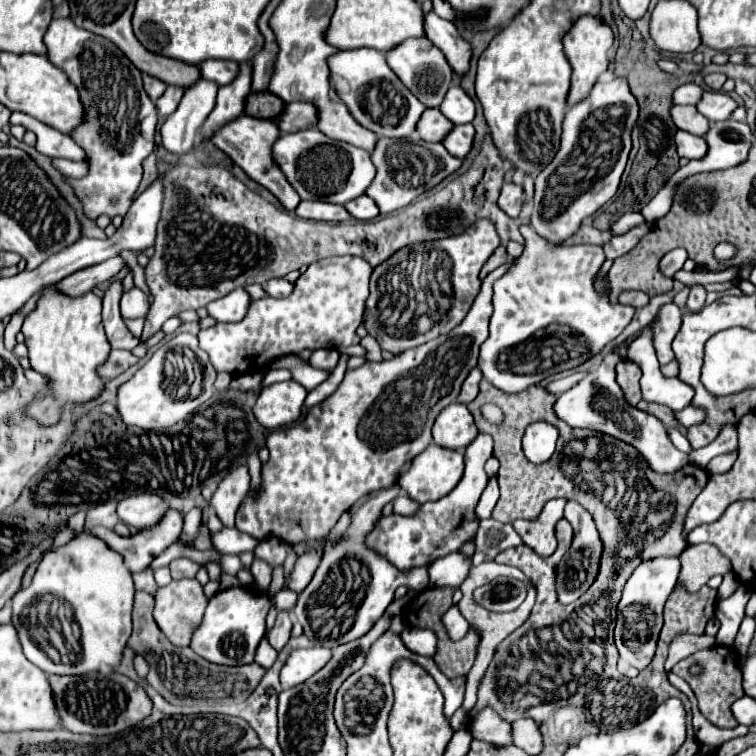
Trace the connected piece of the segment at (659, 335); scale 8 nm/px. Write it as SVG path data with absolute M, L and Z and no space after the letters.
M665 304L659 310L657 318L653 320L653 332L655 332L653 342L655 342L659 364L669 364L673 360L671 342L679 328L681 328L681 310L675 304Z

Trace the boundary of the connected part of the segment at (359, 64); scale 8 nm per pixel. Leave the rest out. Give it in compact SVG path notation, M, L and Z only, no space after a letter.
M369 48L339 50L327 58L327 66L331 72L331 88L335 88L337 96L347 104L351 116L361 126L373 130L377 136L387 138L403 138L415 130L425 106L411 94L409 88L403 86L403 82L387 66L385 54Z

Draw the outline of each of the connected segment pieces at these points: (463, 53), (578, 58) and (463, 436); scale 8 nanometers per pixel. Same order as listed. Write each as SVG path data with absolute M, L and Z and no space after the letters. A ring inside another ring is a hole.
M425 12L425 36L443 50L447 62L457 74L467 72L471 60L471 46L459 36L459 30L439 18L435 12Z
M583 16L577 18L571 30L563 36L563 50L573 68L571 74L571 90L569 90L569 104L577 104L587 98L589 90L593 88L595 80L609 68L609 48L613 46L613 32L611 28L597 16Z
M465 404L447 406L433 424L433 442L443 448L465 450L475 436L477 427Z

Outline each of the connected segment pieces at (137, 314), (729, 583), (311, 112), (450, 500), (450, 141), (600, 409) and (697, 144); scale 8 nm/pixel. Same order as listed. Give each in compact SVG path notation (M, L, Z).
M131 288L121 298L121 314L123 318L143 318L149 312L149 300L147 294L139 288Z
M725 574L723 576L723 584L717 590L719 598L729 598L737 590L737 586L739 586L739 582L735 580L735 574Z
M305 102L285 104L285 114L275 122L281 132L299 132L317 126L317 108Z
M479 434L465 450L465 472L459 484L441 500L427 502L415 516L391 514L381 518L375 530L367 536L367 546L385 556L393 566L409 570L413 566L429 566L433 560L457 552L473 534L477 532L479 518L475 516L475 506L481 492L487 486L487 474L483 464L493 456L493 438L489 434Z
M461 124L461 126L453 126L453 132L449 132L441 144L445 146L445 150L449 150L449 154L463 158L471 150L473 136L475 136L473 124Z
M631 336L623 342L623 346L621 346L619 352L607 354L605 360L601 362L601 366L597 370L589 372L587 378L583 378L581 382L577 382L567 392L559 394L557 400L555 400L555 404L553 404L555 416L559 420L567 422L573 428L597 430L597 432L615 436L615 438L619 438L619 440L635 446L647 458L649 466L655 472L675 472L683 464L687 464L687 454L679 452L671 444L671 440L669 440L663 424L655 416L651 416L647 412L641 412L641 410L633 408L631 404L627 404L627 400L623 398L623 392L621 392L619 384L615 382L615 364L627 356L629 344L631 344Z
M677 130L675 134L675 144L677 144L677 154L685 158L703 158L707 154L707 144L701 136L681 132Z

